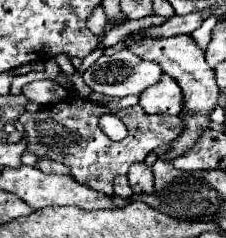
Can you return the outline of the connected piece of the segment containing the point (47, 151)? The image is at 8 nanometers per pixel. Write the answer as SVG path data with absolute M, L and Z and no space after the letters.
M80 98L44 106L34 114L24 112L20 122L24 124L28 134L28 150L34 152L38 158L52 158L56 162L66 164L72 170L70 174L80 184L86 184L98 192L104 192L106 196L112 196L112 180L116 176L126 174L132 162L144 162L144 158L152 150L174 142L174 138L178 138L178 134L182 132L180 116L150 116L140 106L130 106L116 112L122 122L128 122L128 136L120 142L112 142L98 126L98 118L106 112L110 112L106 106L98 106Z

